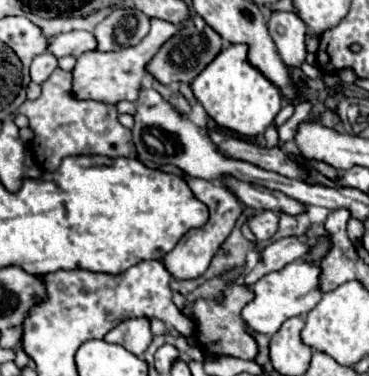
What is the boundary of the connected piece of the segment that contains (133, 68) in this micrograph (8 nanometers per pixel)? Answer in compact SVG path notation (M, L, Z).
M152 19L150 33L134 47L126 47L122 51L114 53L100 53L100 51L86 51L78 57L76 67L72 71L72 95L76 99L92 99L100 103L118 103L122 99L126 101L136 101L142 87L144 79L148 75L146 63L158 53L158 49L178 31L172 23L166 23L162 19Z

